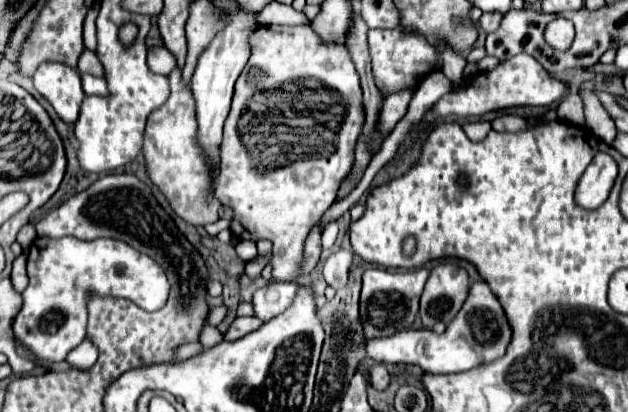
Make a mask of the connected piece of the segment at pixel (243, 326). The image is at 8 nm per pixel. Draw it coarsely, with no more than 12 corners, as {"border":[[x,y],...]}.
{"border":[[237,317],[223,335],[237,341],[259,329],[263,321],[257,317]]}

